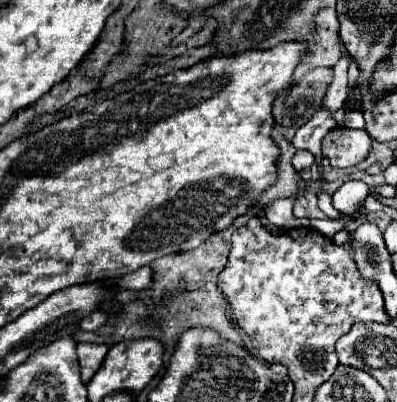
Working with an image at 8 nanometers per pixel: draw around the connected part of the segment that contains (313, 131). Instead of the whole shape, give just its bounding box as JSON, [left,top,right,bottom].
[292,105,336,163]

